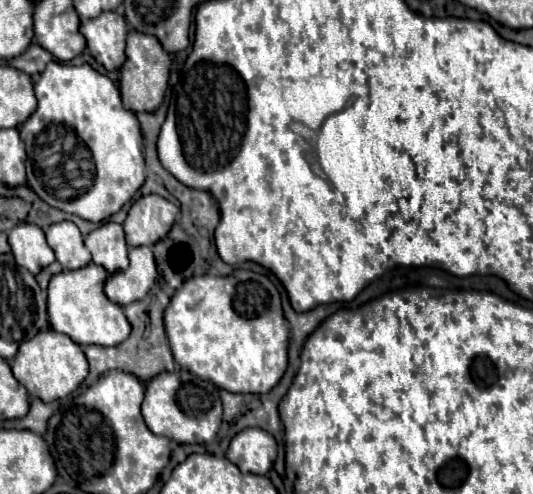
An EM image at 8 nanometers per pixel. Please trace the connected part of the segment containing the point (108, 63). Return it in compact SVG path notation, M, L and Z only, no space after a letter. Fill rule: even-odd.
M102 12L100 16L86 20L80 26L80 32L86 36L88 52L106 70L118 70L124 64L124 46L128 34L124 16L116 12Z

